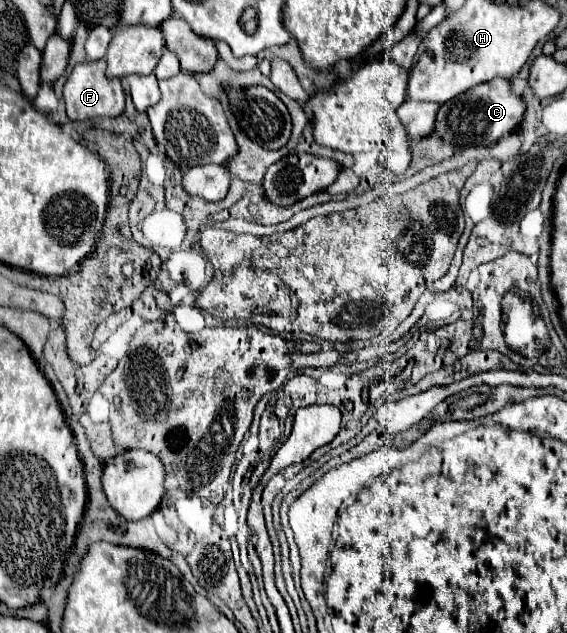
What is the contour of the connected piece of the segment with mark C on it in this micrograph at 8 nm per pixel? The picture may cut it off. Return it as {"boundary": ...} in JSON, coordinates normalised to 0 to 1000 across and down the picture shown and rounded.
{"boundary":[[[873,123],[802,152],[795,161],[785,161],[771,177],[767,209],[774,212],[774,218],[781,218],[781,224],[810,237],[824,237],[827,231],[845,231],[848,224],[873,227],[891,212],[898,212],[915,199],[922,177],[926,177],[926,164],[915,152],[901,148],[901,130],[887,123]]]}

